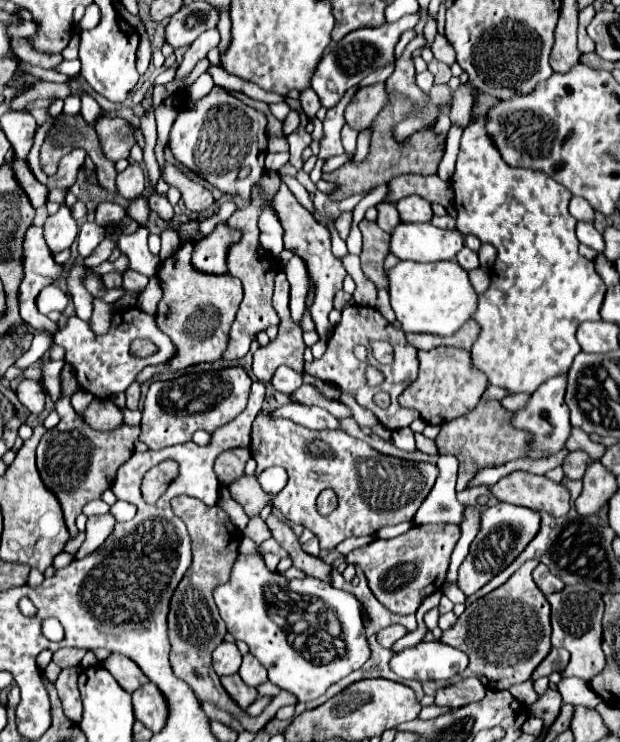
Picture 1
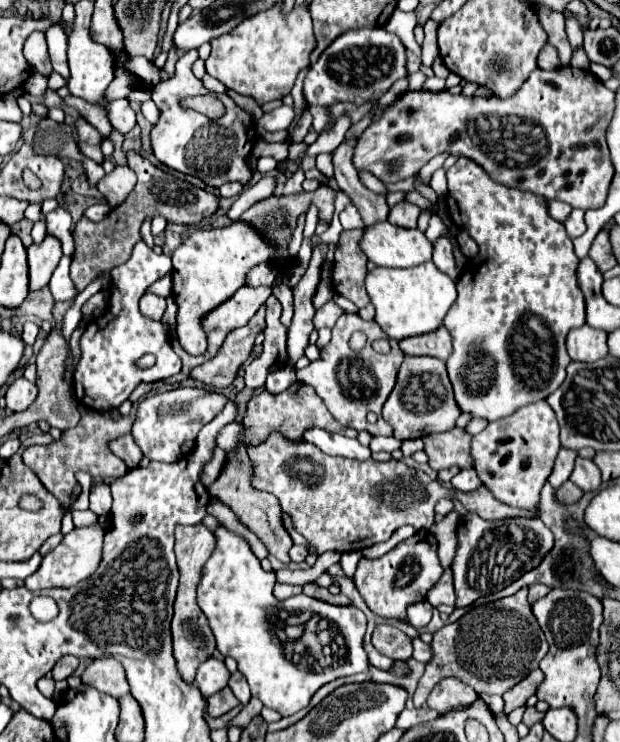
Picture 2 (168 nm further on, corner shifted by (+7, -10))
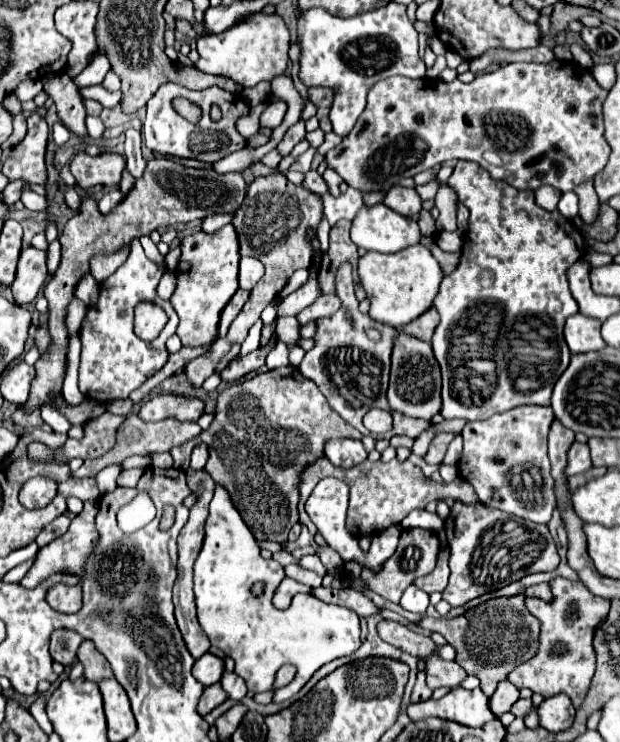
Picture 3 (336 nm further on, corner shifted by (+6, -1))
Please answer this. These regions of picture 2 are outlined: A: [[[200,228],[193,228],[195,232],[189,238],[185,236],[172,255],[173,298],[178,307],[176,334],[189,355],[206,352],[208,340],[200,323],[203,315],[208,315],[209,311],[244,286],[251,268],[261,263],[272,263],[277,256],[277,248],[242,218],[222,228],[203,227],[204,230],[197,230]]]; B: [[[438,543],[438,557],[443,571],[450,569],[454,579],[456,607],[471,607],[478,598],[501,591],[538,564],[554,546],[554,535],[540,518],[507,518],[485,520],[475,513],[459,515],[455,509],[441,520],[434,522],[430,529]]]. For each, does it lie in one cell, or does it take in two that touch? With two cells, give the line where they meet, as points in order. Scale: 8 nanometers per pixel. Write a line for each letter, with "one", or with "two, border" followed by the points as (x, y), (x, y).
A: one
B: two, border (462, 516), (457, 523), (455, 535), (457, 547), (449, 566), (450, 568)

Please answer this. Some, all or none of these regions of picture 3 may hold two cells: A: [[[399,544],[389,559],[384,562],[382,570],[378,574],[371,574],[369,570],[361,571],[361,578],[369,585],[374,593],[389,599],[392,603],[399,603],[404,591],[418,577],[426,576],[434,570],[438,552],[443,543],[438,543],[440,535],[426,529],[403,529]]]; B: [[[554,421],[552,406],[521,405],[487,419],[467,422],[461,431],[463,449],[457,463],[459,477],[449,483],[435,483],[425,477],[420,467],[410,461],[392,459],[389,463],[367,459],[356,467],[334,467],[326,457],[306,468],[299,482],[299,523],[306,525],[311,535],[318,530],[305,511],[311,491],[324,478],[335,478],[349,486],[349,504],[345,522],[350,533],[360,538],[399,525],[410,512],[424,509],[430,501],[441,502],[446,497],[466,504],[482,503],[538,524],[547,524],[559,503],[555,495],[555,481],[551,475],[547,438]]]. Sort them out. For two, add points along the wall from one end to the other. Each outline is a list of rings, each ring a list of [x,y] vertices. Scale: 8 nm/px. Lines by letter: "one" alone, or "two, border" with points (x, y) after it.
A: one
B: two, border (459, 477), (463, 478), (472, 488), (478, 501)

